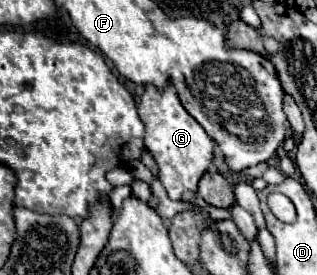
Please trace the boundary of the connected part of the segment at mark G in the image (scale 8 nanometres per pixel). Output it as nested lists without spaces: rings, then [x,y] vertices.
[[[148,85],[138,103],[138,115],[146,127],[144,145],[160,167],[158,179],[162,181],[168,197],[172,201],[182,201],[182,195],[186,191],[196,193],[200,177],[208,171],[212,163],[212,137],[202,129],[202,125],[194,117],[186,113],[172,85],[168,85],[164,91]]]

